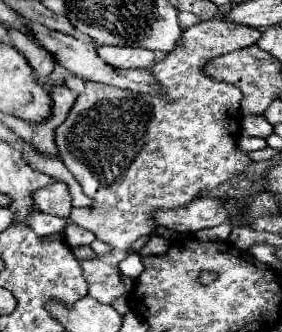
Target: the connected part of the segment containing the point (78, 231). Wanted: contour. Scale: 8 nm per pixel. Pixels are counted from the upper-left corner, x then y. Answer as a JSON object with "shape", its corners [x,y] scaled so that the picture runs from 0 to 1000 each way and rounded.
{"shape":[[[245,675],[238,693],[230,693],[230,729],[259,747],[273,741],[301,741],[301,735],[323,735],[337,723],[337,705],[301,693],[301,687],[273,687],[266,675]]]}

